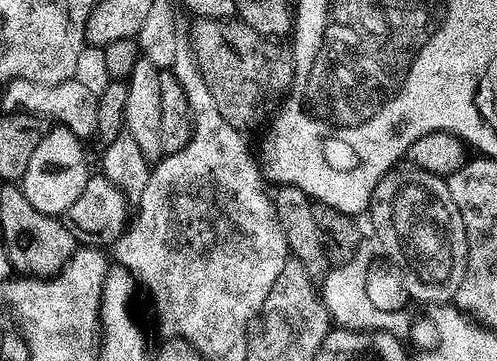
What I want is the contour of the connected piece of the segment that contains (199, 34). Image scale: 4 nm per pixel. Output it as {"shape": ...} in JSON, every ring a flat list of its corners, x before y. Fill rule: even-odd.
{"shape":[[198,17,191,22,192,37,190,44,192,54,196,57,196,65,202,71,202,75,212,87,212,94,216,96,217,102,225,103,235,95,236,89,244,97,257,97,264,105,275,106,283,102,286,94,291,90,293,82,292,54,287,48,284,49,279,40,271,37,263,37,254,27,250,27,245,21,239,19,210,19,209,17]]}

